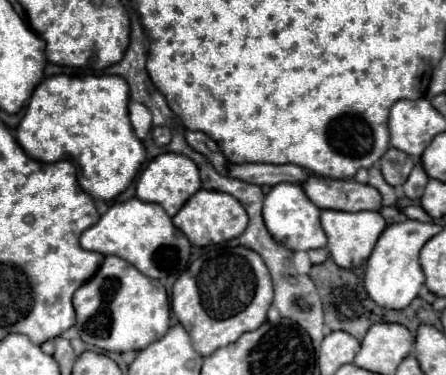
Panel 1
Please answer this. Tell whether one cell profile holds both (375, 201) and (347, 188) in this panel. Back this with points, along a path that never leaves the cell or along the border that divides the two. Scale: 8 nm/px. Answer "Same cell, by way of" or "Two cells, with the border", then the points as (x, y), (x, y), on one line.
Same cell, by way of (358, 188)

